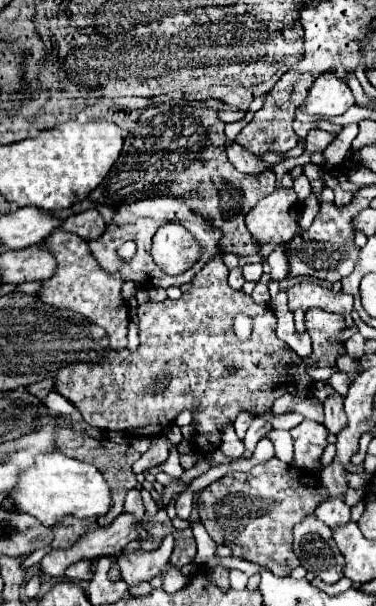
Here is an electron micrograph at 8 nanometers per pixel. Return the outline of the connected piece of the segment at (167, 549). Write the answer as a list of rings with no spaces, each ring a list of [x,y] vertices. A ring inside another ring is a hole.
[[[166,535],[158,549],[154,551],[142,551],[142,549],[124,549],[118,555],[118,565],[122,579],[128,585],[134,585],[138,581],[148,581],[150,577],[158,575],[164,565],[170,563],[174,539],[172,535]]]

